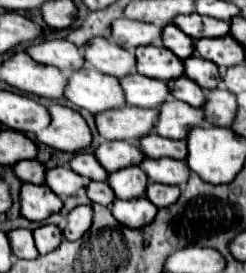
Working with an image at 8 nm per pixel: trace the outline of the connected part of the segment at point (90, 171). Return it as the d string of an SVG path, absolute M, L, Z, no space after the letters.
M75 153L69 161L69 167L79 173L81 177L95 179L95 181L107 181L107 171L97 163L97 159L91 153Z

